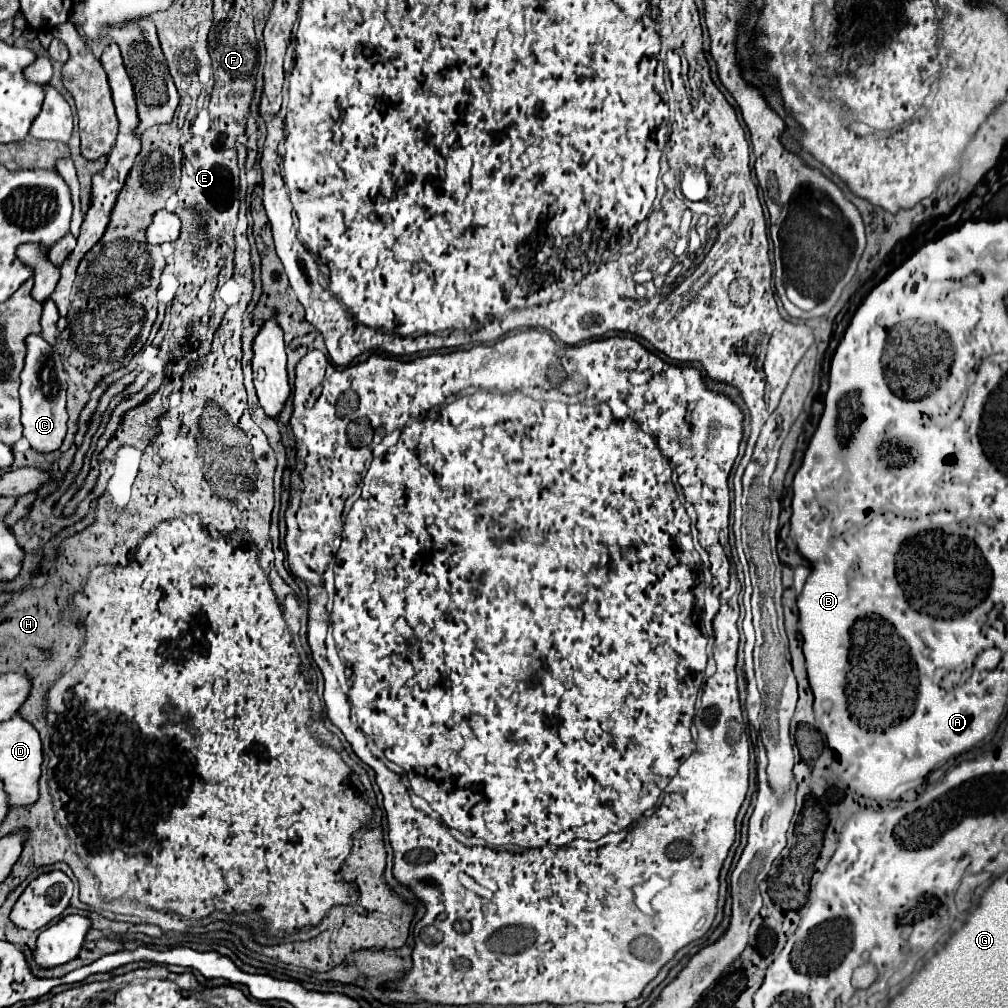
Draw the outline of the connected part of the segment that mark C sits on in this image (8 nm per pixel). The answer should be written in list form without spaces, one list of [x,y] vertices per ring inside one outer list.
[[[29,334],[19,394],[21,394],[23,436],[31,442],[31,448],[39,452],[51,452],[61,446],[67,432],[65,390],[67,390],[67,374],[63,370],[61,356],[55,352],[55,348],[49,342],[43,340],[41,334]]]

